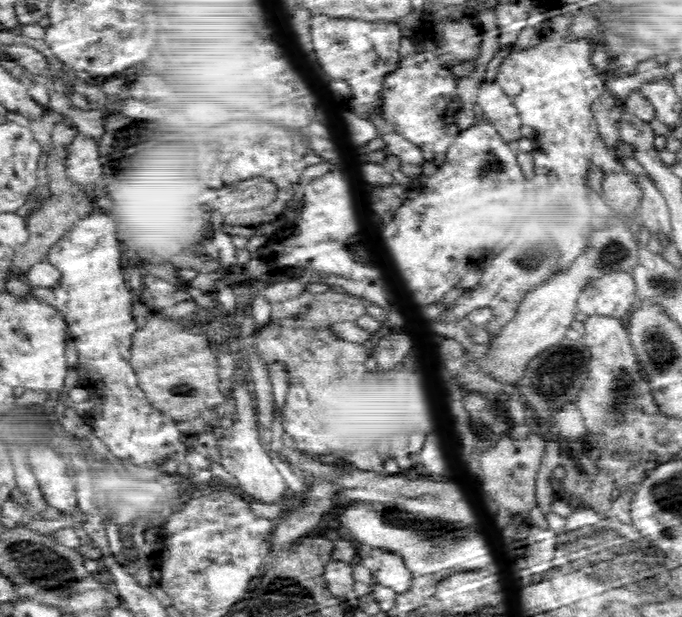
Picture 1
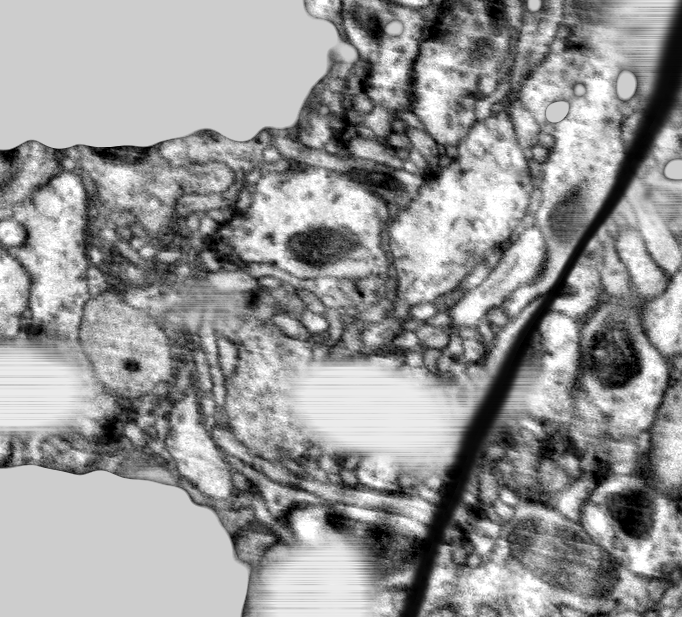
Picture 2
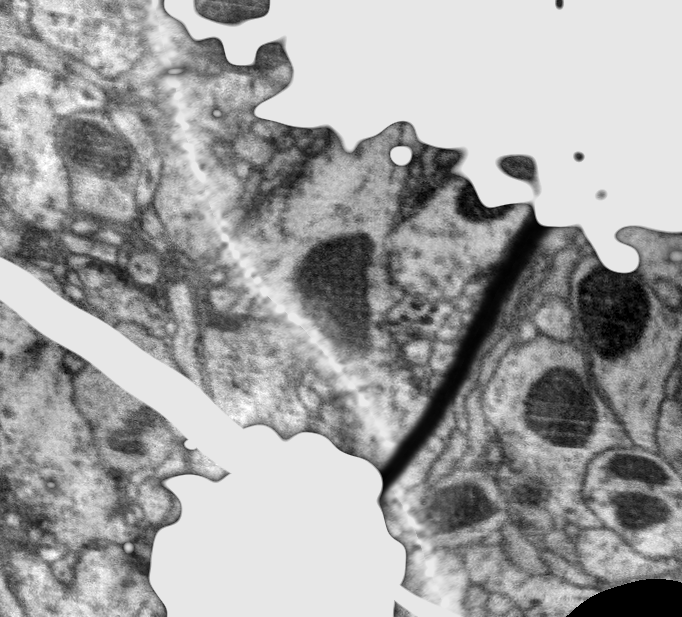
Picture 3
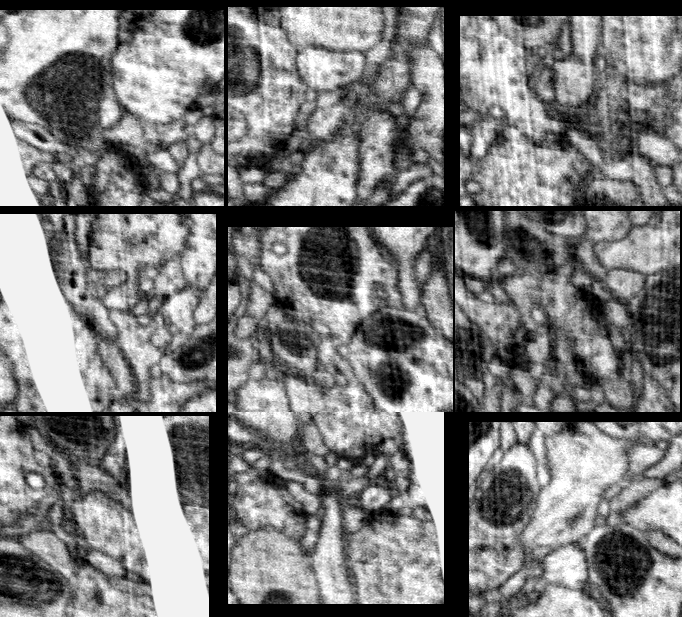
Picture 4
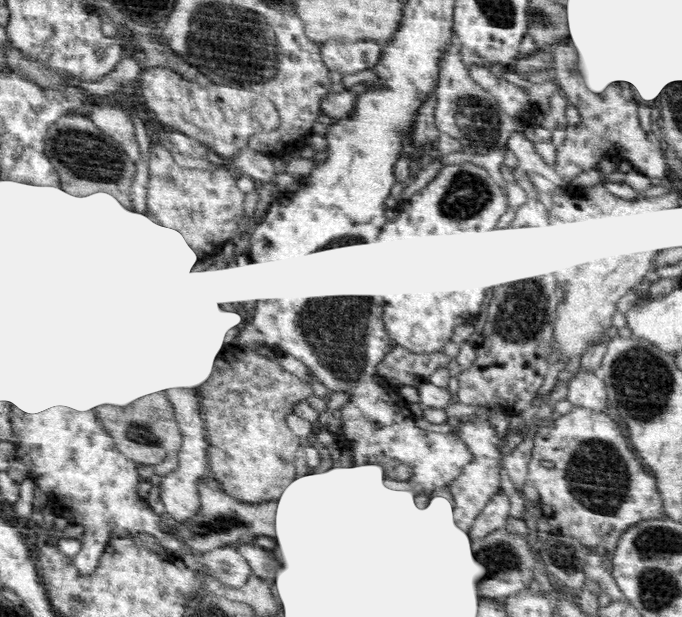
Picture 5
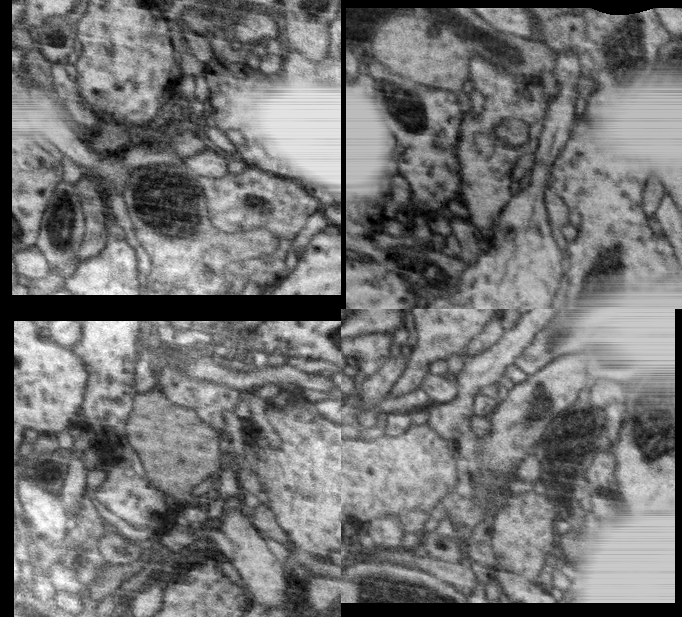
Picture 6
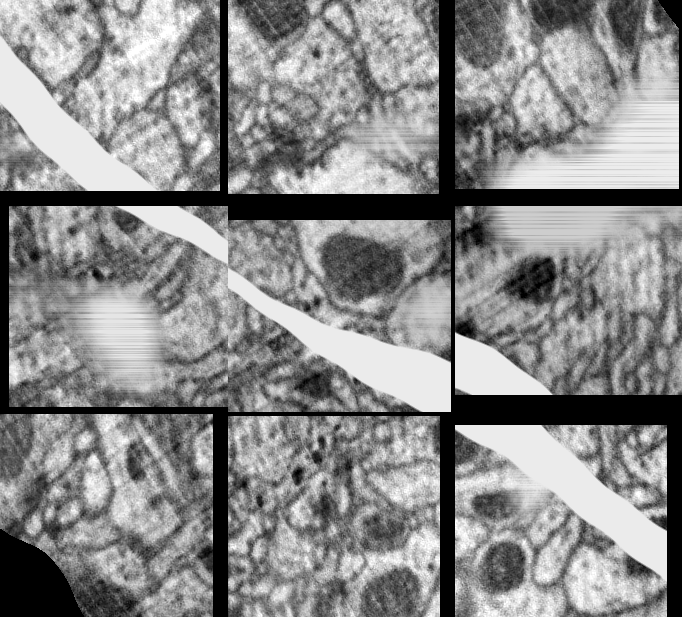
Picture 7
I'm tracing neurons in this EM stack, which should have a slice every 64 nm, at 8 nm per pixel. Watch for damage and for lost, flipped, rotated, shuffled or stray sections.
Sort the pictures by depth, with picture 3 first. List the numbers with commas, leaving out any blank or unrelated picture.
3, 5, 4, 7, 1, 2, 6

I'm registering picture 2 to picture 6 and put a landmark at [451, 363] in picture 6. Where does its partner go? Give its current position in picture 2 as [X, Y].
[436, 306]

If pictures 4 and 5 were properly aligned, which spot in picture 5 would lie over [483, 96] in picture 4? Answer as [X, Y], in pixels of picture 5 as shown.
[93, 509]

